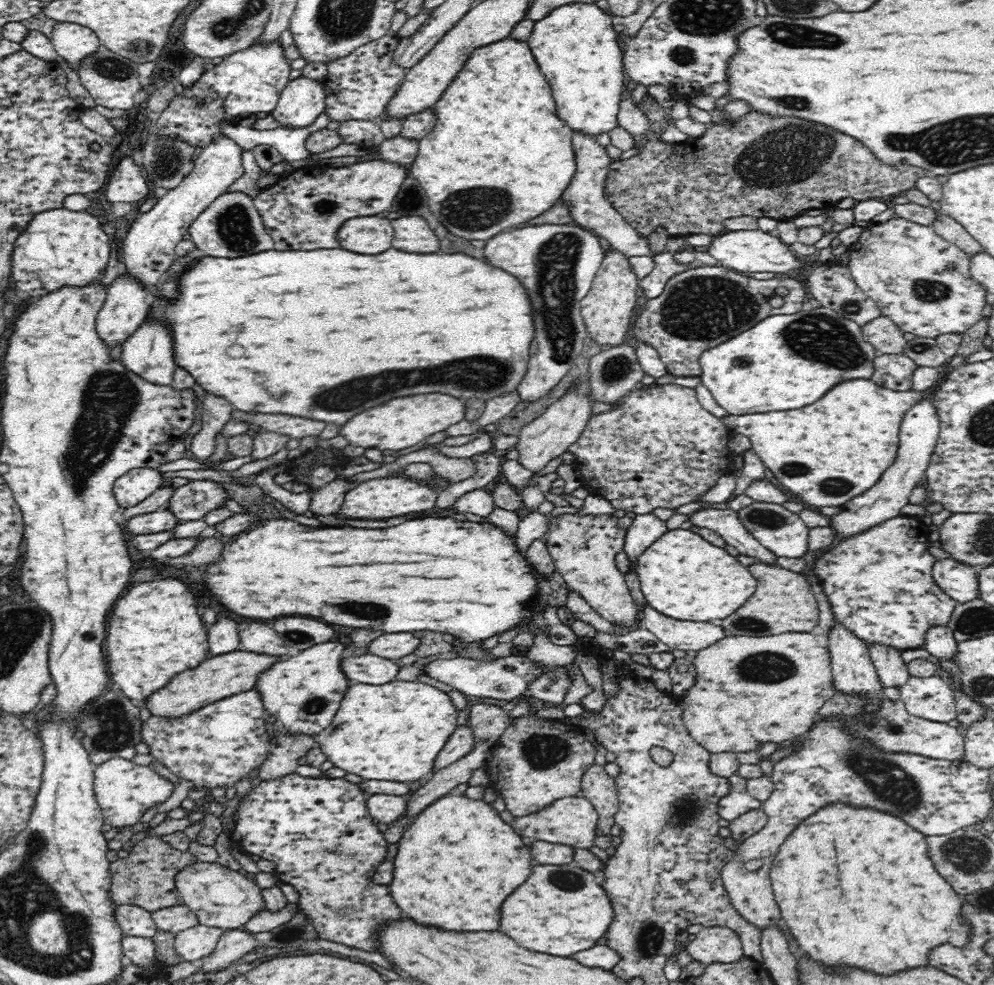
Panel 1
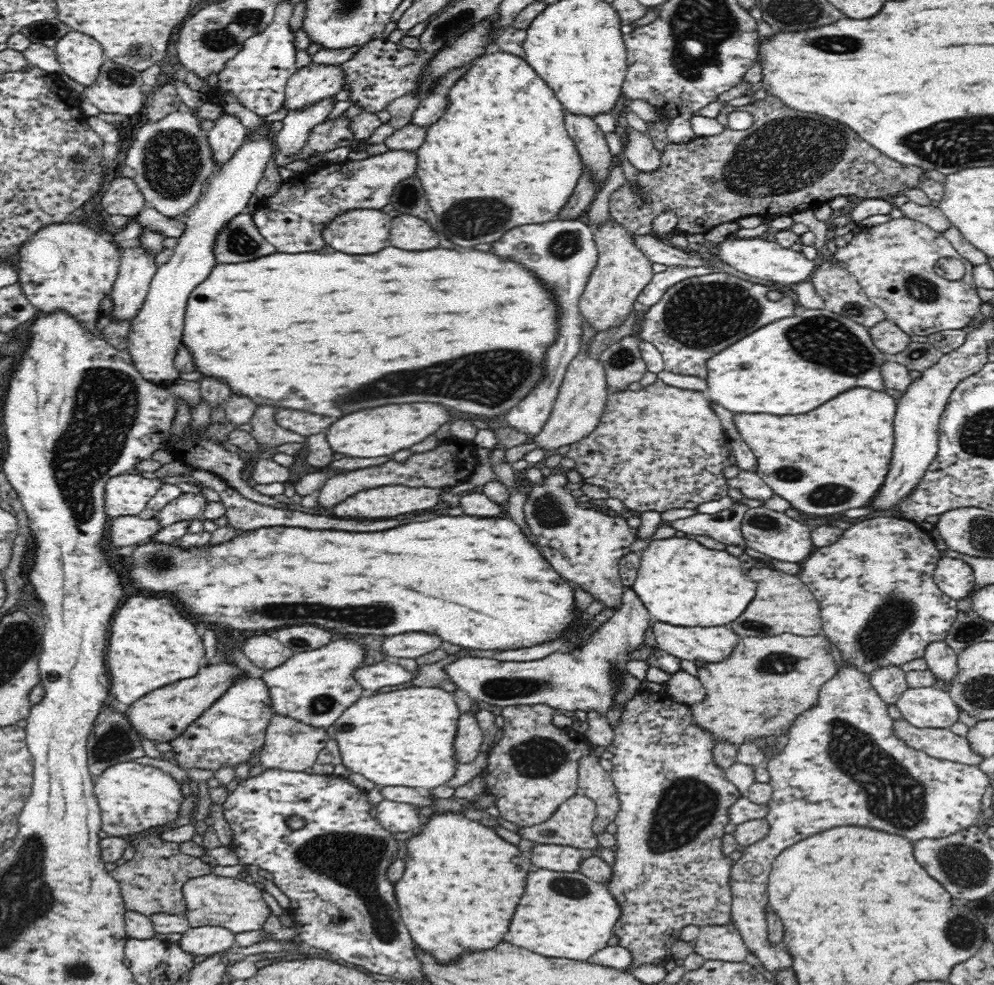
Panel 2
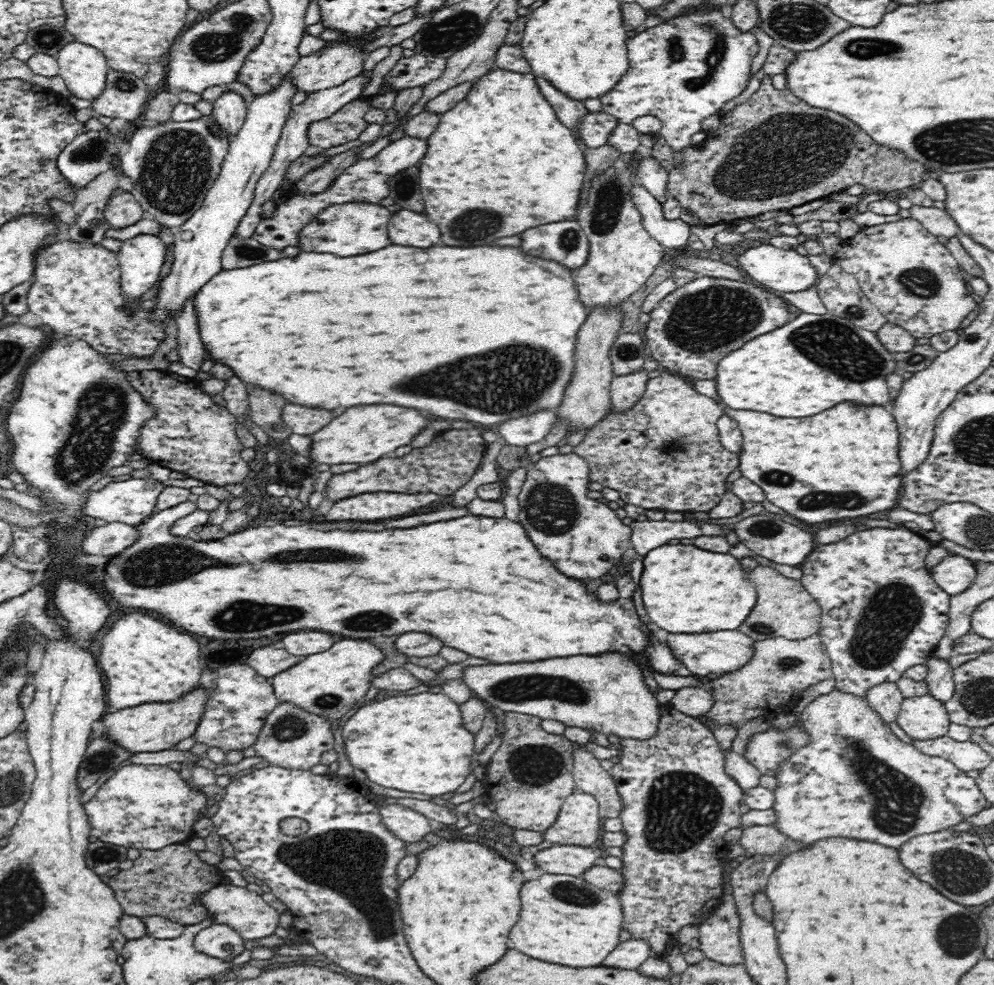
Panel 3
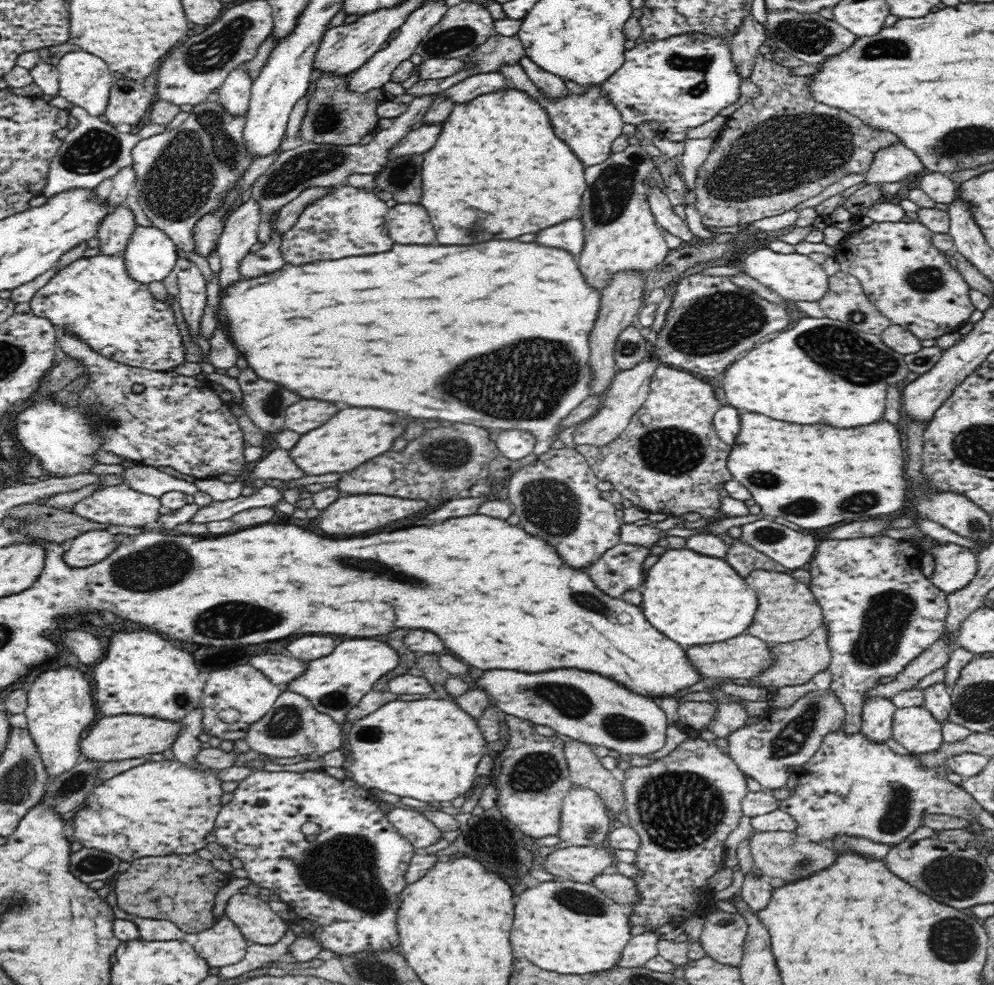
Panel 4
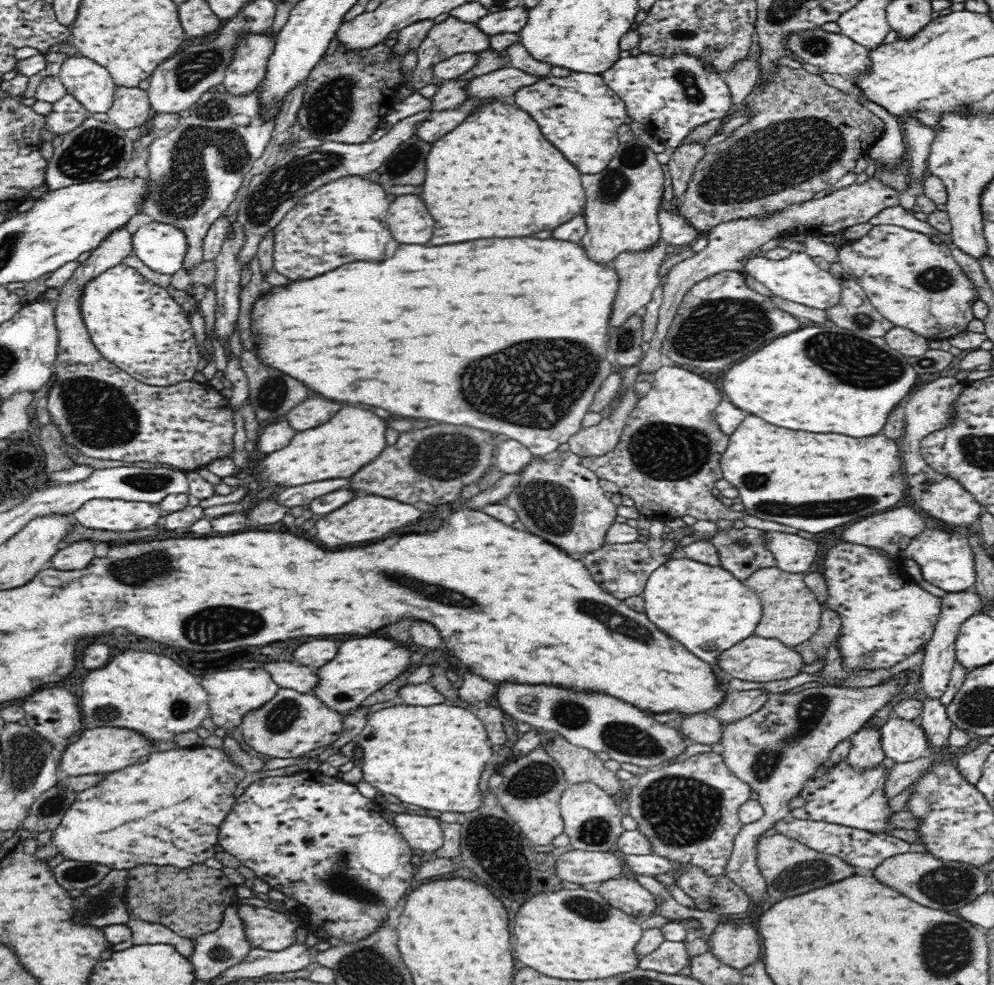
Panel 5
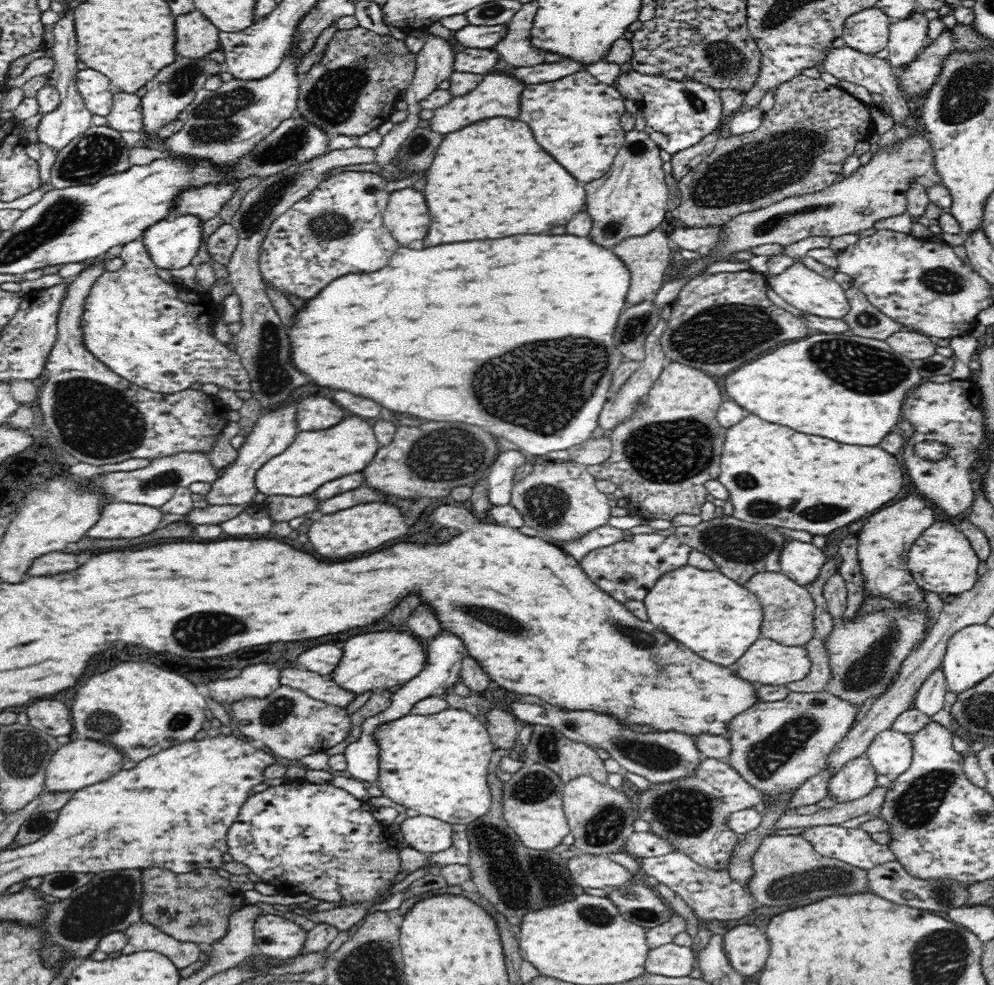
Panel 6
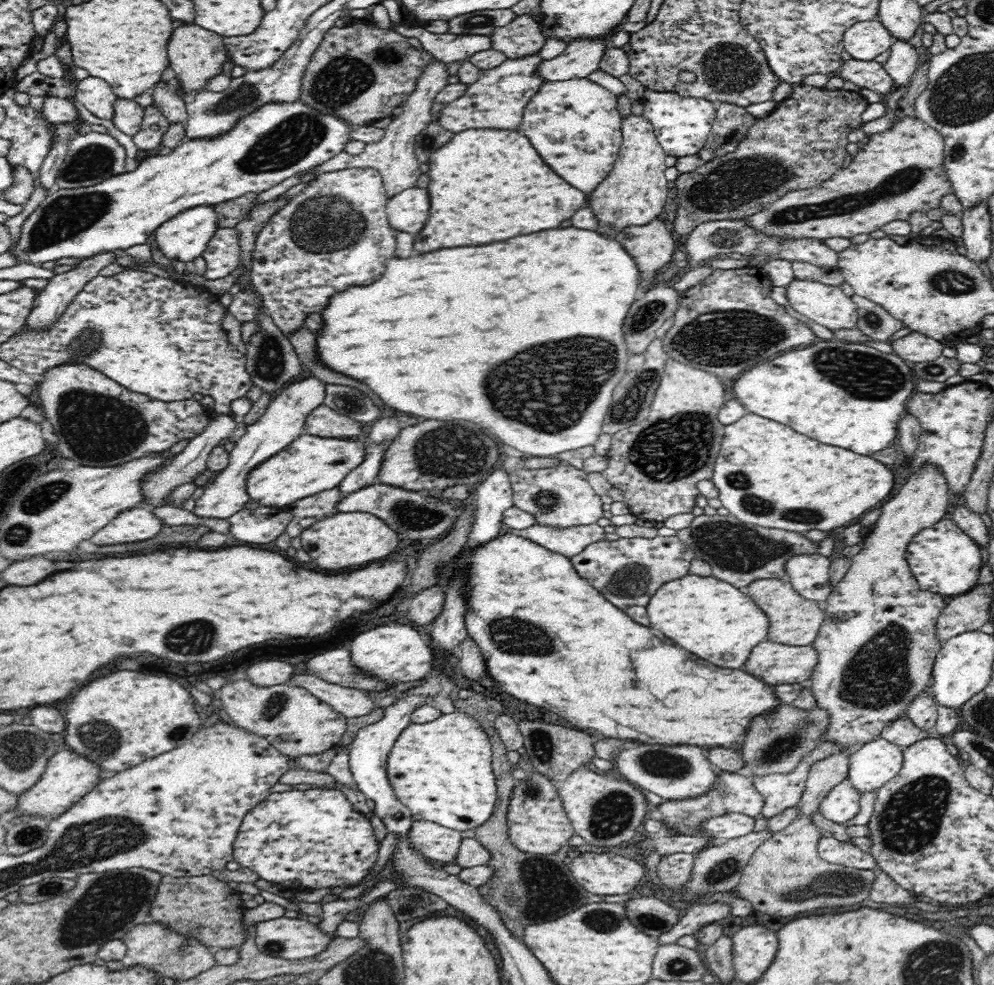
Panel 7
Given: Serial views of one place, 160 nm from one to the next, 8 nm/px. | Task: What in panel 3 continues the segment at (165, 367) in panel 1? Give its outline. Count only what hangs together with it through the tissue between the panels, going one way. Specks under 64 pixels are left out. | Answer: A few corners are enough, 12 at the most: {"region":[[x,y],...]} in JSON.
{"region":[[297,91],[247,104],[204,204],[174,230],[152,310],[162,323],[223,270]]}

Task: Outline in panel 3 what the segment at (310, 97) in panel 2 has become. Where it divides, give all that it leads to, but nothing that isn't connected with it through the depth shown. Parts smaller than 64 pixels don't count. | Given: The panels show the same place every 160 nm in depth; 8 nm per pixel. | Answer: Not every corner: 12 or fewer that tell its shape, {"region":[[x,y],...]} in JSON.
{"region":[[340,34],[291,70],[297,90],[340,86],[364,70],[367,37]]}

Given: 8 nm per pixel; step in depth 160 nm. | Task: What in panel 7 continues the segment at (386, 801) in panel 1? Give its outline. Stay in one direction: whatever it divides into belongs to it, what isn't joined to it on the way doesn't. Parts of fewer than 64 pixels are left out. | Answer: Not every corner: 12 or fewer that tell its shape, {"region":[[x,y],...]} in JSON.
{"region":[[422,819],[409,840],[442,866],[456,864],[458,831]]}

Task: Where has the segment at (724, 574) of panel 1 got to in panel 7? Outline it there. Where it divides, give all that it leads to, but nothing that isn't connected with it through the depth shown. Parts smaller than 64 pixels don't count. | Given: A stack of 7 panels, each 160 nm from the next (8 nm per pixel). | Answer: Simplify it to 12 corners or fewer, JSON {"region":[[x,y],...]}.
{"region":[[712,575],[671,580],[652,628],[722,668],[742,668],[769,618]]}

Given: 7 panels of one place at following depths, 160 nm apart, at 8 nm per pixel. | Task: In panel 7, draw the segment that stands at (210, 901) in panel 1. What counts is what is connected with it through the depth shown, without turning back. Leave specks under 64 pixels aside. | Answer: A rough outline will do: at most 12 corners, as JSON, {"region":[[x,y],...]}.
{"region":[[304,919],[256,926],[263,954],[312,960],[336,938]]}

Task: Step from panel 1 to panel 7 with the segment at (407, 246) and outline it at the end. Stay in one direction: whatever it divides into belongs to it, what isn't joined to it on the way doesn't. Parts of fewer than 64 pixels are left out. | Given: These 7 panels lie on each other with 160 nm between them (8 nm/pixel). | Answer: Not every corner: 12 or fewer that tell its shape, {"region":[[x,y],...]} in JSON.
{"region":[[412,187],[387,201],[398,232],[416,234],[428,220],[426,188]]}

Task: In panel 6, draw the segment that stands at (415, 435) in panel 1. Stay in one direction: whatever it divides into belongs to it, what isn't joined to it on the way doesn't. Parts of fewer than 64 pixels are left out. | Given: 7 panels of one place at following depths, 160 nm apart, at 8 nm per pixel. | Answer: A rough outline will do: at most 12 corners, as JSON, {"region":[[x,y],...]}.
{"region":[[358,416],[300,431],[256,472],[259,498],[315,494],[367,468],[378,442]]}

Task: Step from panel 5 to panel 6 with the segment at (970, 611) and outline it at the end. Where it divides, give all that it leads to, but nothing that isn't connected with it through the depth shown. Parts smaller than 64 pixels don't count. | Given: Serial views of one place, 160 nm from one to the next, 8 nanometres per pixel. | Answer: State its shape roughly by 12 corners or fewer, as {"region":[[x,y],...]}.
{"region":[[936,669],[914,694],[912,707],[931,717],[944,704],[946,682]]}

